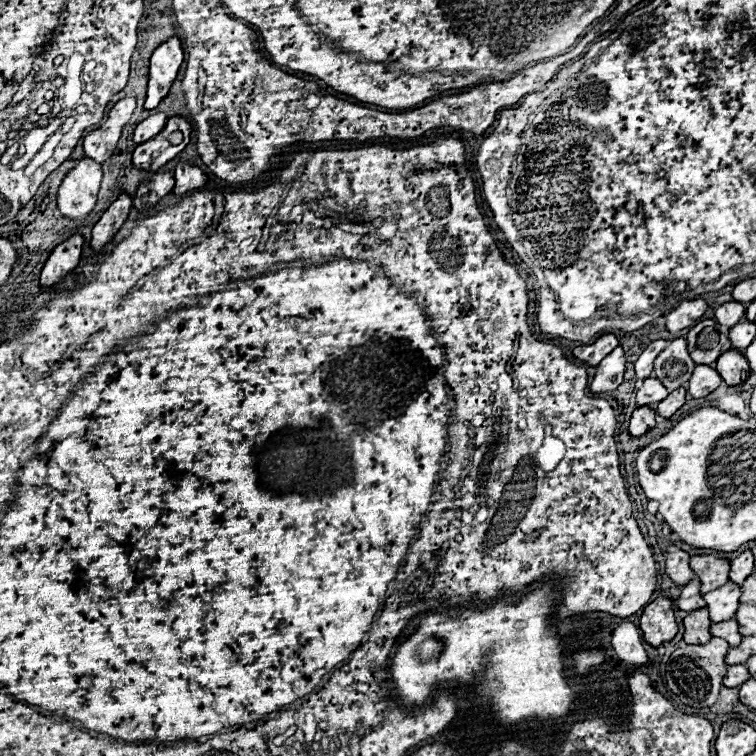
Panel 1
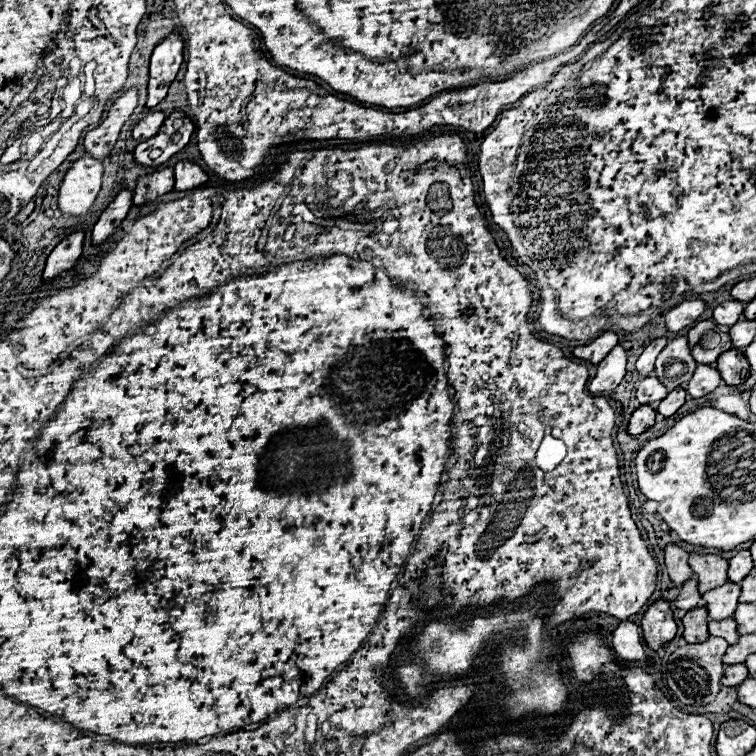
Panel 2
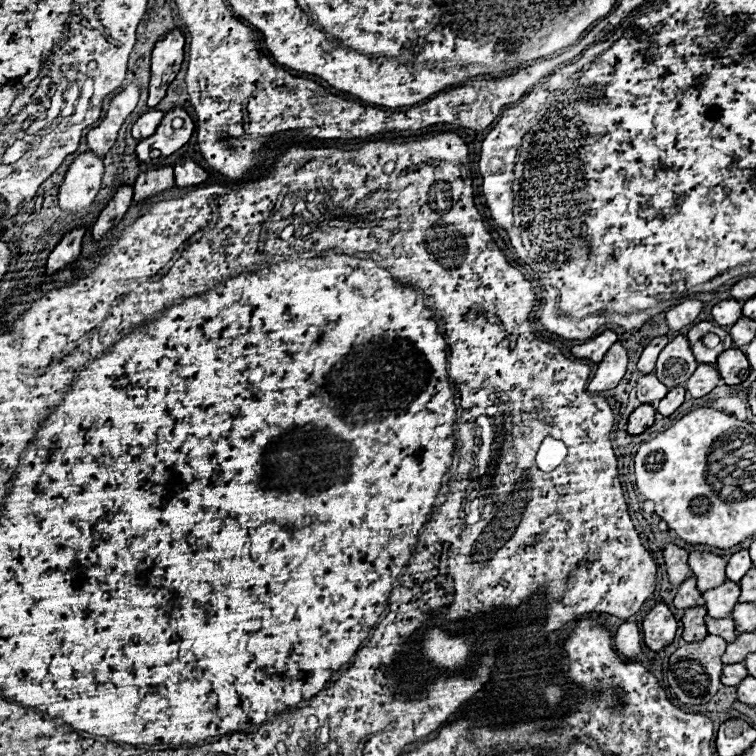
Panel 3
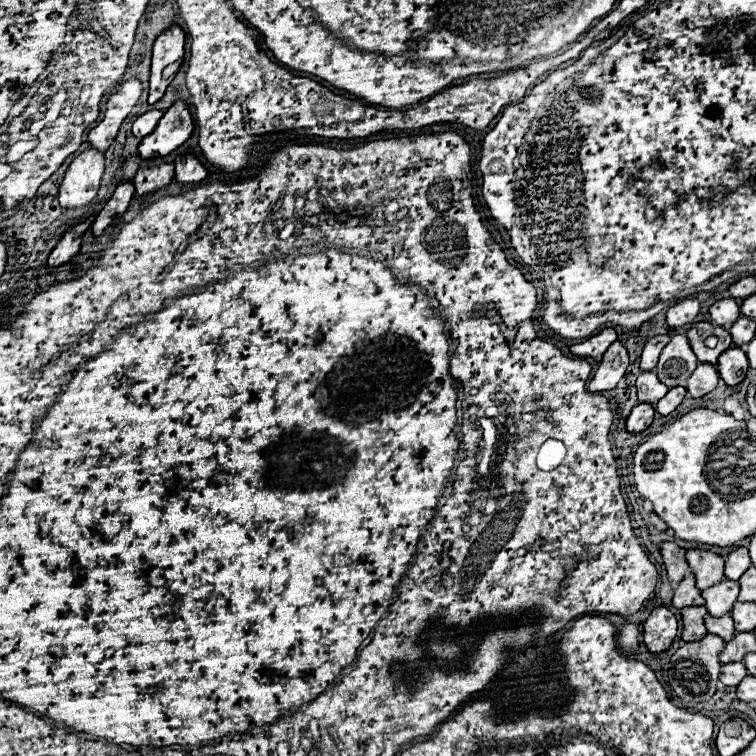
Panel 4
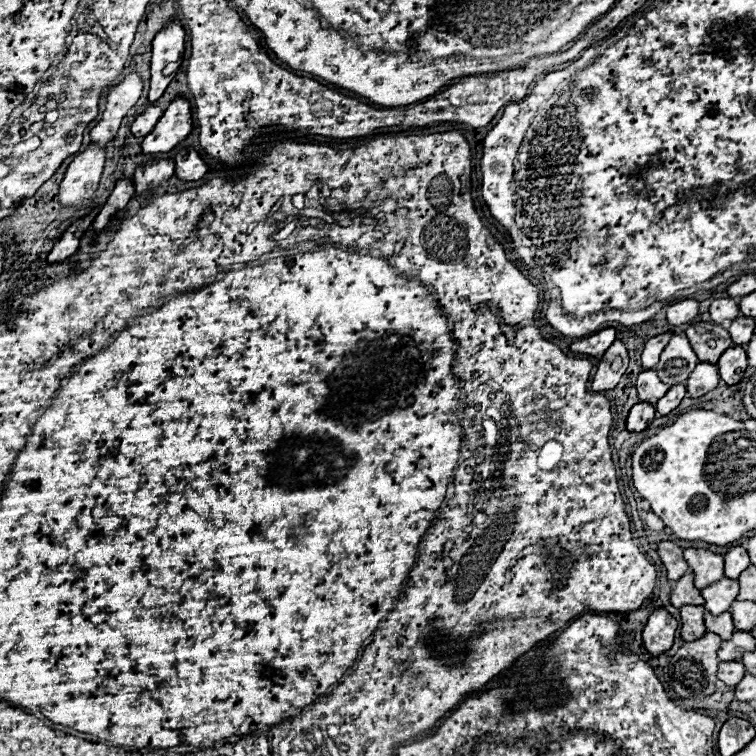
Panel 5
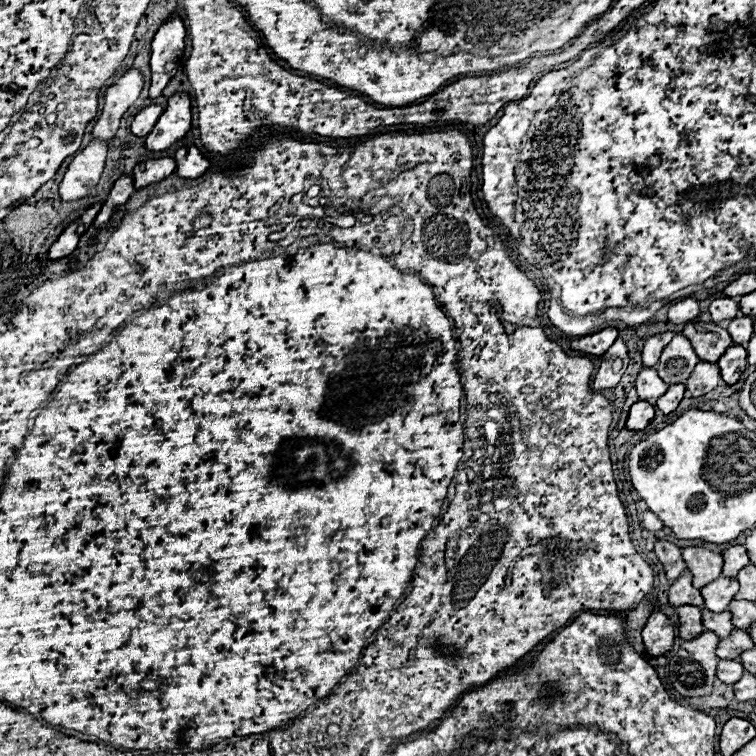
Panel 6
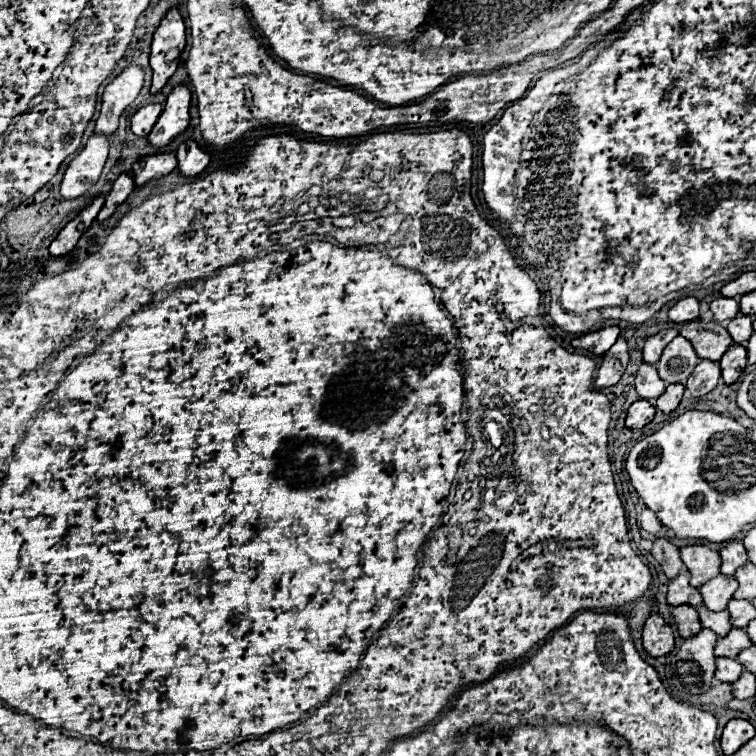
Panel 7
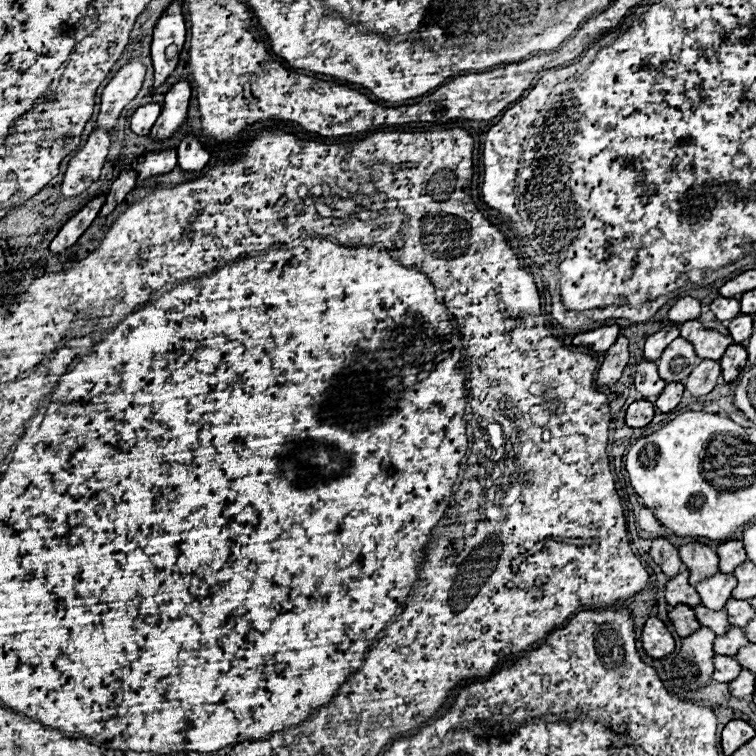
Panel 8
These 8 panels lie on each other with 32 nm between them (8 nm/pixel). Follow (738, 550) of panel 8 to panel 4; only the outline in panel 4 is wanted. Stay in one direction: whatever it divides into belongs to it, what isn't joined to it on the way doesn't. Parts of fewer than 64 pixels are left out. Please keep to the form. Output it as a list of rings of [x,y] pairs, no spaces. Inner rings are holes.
[[[736,548],[734,552],[730,552],[726,556],[726,578],[728,580],[738,580],[740,574],[744,574],[744,570],[748,570],[750,566],[750,556],[746,548]]]

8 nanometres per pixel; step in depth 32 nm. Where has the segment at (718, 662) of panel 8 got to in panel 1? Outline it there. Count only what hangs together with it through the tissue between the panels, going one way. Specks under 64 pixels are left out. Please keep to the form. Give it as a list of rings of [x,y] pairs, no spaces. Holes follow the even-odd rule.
[[[734,664],[734,666],[726,666],[726,676],[722,680],[722,684],[726,688],[738,688],[740,684],[744,684],[750,678],[748,668],[744,664]]]

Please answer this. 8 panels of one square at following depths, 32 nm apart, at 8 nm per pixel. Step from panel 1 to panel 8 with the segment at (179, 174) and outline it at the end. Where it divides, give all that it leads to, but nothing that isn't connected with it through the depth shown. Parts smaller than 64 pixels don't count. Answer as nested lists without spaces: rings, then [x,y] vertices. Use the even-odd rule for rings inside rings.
[[[186,134],[176,150],[178,150],[178,166],[186,172],[202,170],[210,160],[210,152],[204,148],[200,138],[192,134]]]

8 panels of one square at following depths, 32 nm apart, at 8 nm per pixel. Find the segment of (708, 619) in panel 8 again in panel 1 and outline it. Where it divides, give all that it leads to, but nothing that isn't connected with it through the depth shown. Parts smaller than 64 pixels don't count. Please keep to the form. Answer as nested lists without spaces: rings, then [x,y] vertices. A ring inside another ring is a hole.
[[[734,618],[728,622],[712,622],[710,632],[712,632],[712,636],[724,638],[730,646],[736,646],[736,642],[740,642],[740,638],[742,638],[738,634],[738,622]]]

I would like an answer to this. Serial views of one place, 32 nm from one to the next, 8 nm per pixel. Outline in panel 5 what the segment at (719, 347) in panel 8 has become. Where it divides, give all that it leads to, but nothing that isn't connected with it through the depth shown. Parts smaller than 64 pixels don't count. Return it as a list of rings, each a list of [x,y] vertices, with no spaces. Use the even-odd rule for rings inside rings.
[[[712,322],[690,324],[684,330],[684,334],[688,336],[688,340],[690,340],[696,356],[700,358],[700,362],[712,362],[712,364],[716,364],[718,358],[732,346],[728,330],[724,330],[722,326],[712,324]],[[708,340],[714,340],[716,346],[710,348]]]

